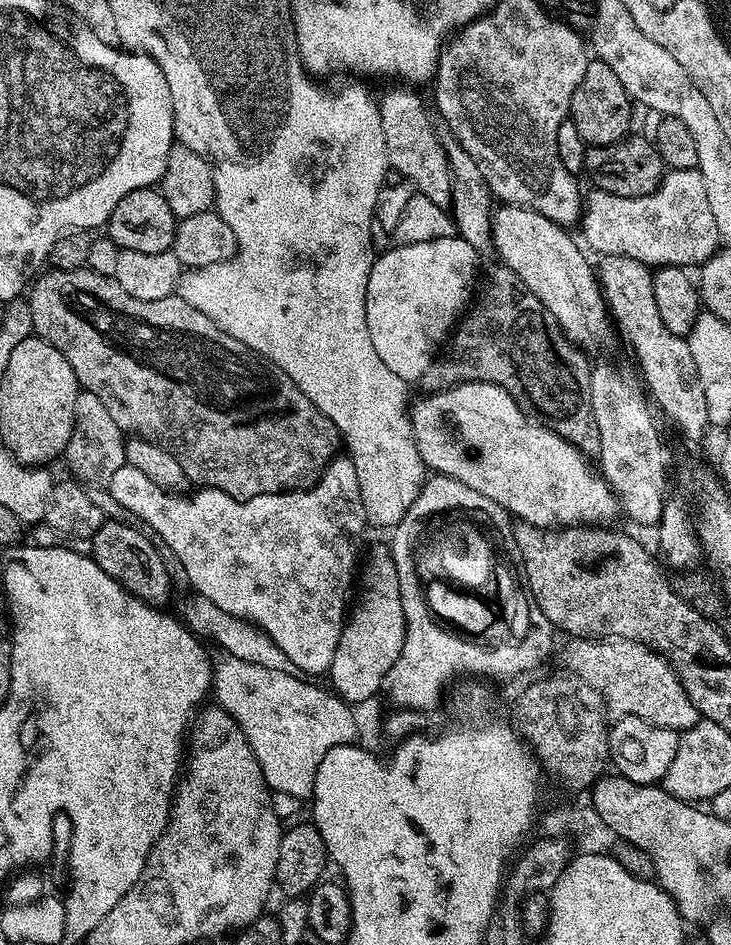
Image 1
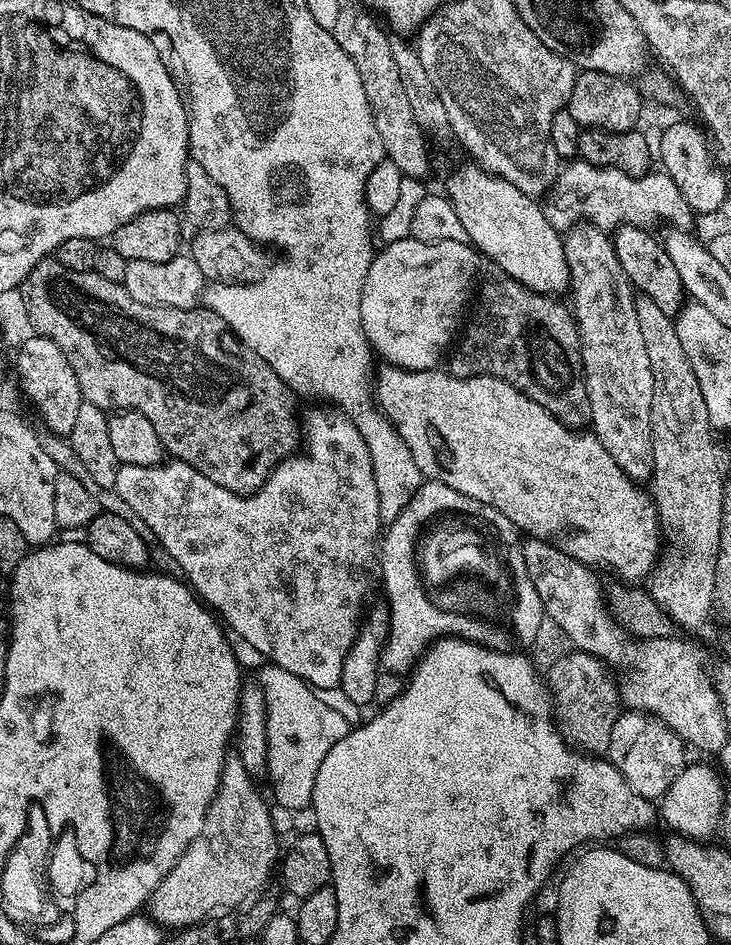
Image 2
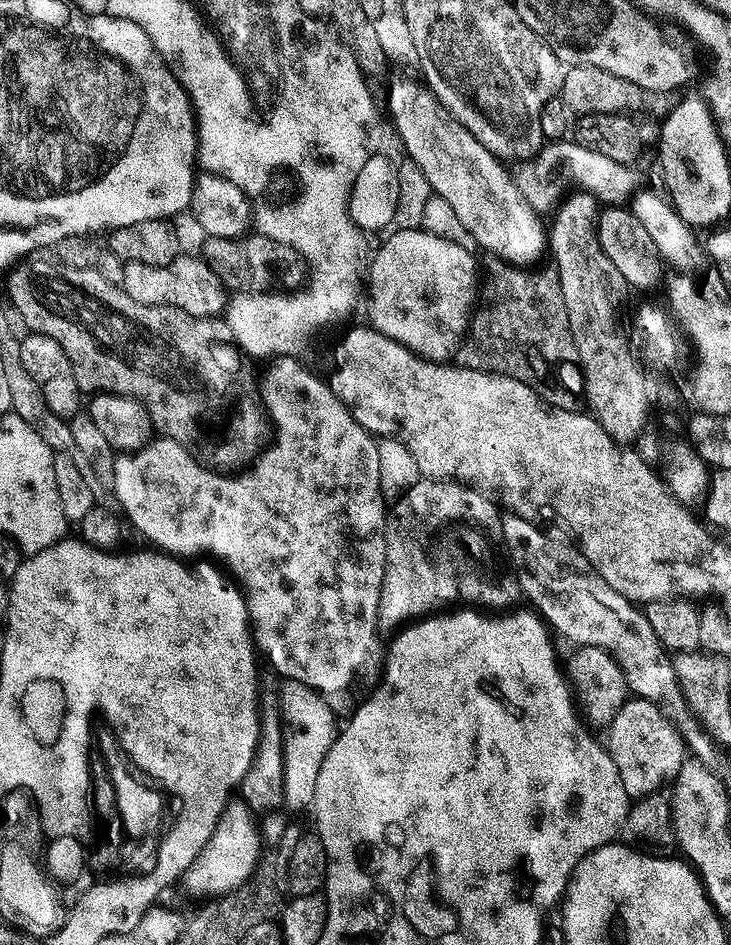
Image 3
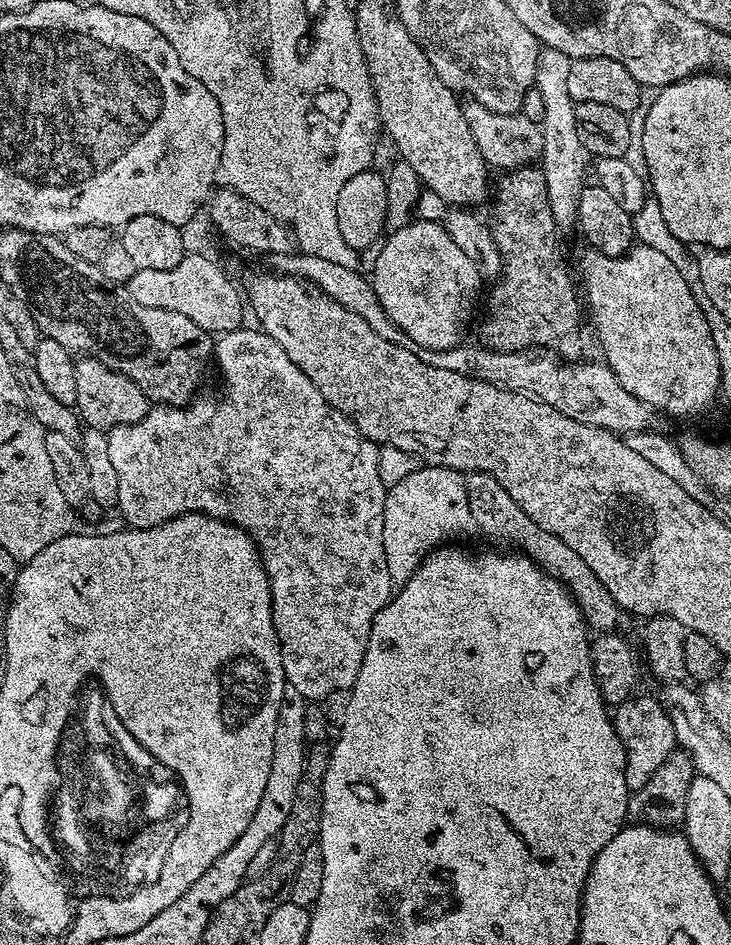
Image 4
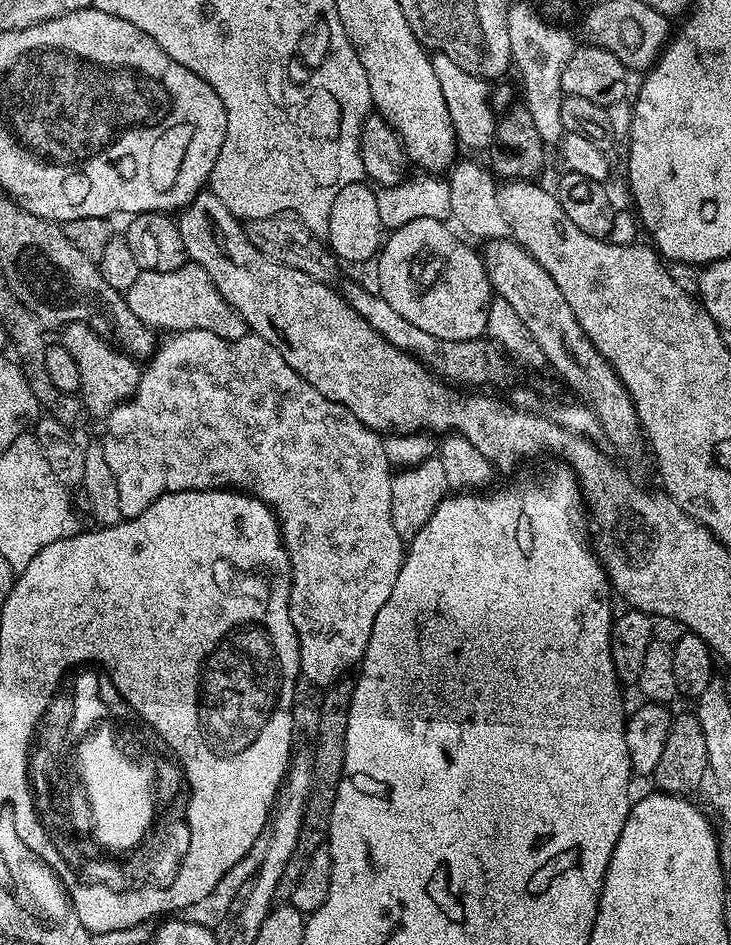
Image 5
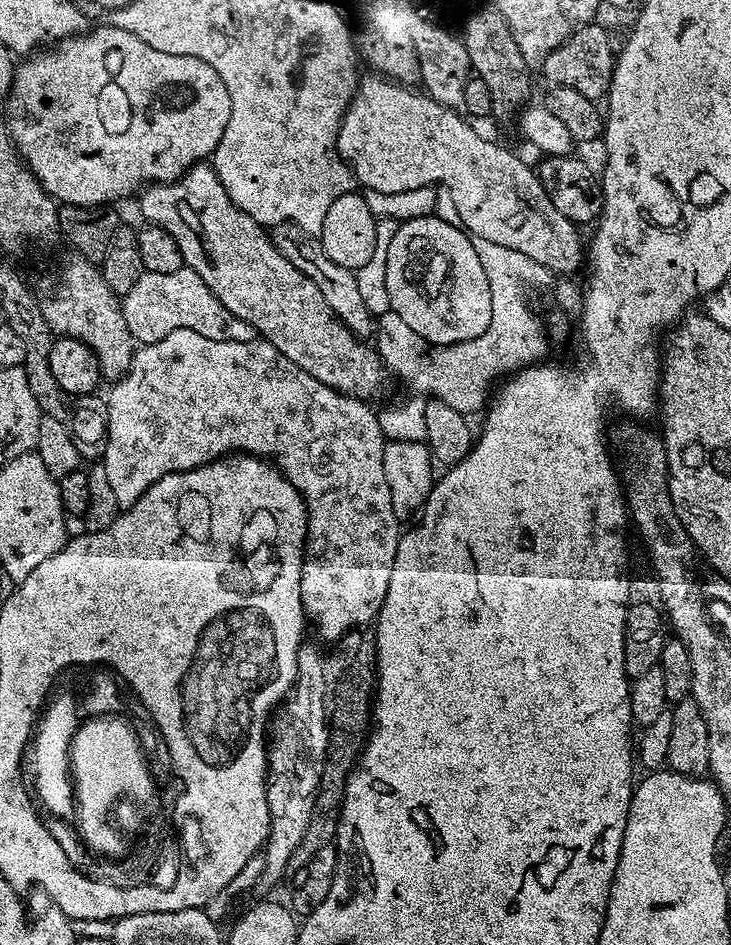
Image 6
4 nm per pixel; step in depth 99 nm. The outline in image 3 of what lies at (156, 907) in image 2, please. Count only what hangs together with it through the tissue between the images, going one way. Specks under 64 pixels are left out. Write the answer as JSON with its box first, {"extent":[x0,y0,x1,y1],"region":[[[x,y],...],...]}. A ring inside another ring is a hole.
{"extent":[182,802,262,898],"region":[[[244,802],[229,803],[224,809],[222,818],[209,840],[204,841],[204,849],[198,858],[184,869],[182,885],[192,896],[208,896],[219,898],[227,896],[229,892],[244,887],[253,879],[262,859],[260,852],[260,832],[256,829],[254,813]]]}

